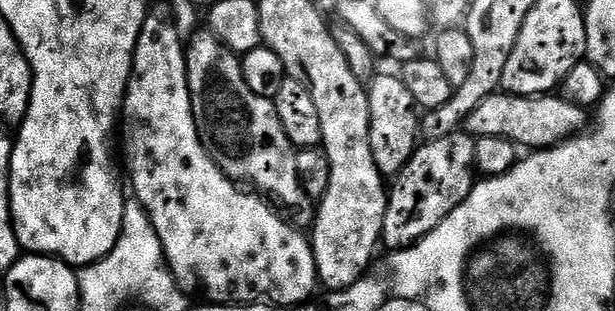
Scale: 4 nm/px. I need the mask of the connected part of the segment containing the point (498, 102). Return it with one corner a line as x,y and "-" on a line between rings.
498,92
487,96
487,100
476,106
475,112
467,116
463,130
474,139
499,136
503,140
511,140
518,148
525,149
526,146
526,151
536,152
577,137
586,129
585,114
586,107
571,104
571,100
556,93
519,96

